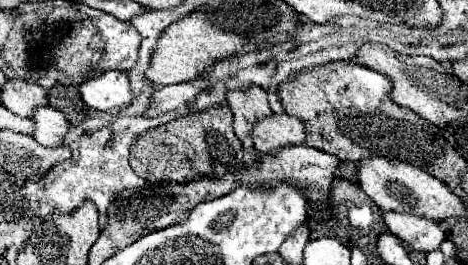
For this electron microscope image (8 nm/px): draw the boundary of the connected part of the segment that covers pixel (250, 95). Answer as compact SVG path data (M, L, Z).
M247 85L239 91L229 91L227 103L233 113L235 135L241 139L241 143L247 149L253 149L251 137L249 137L251 123L255 123L255 119L259 119L259 115L271 115L271 107L267 103L267 93L257 85Z

